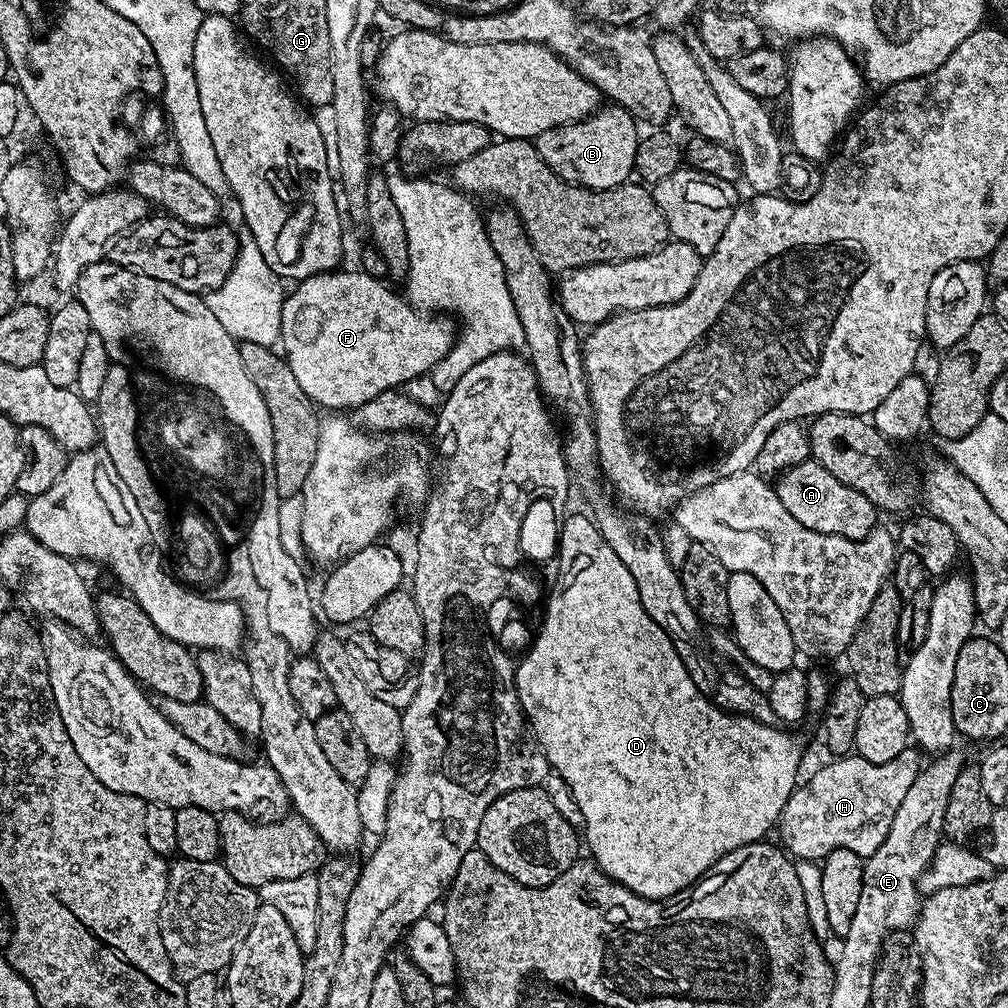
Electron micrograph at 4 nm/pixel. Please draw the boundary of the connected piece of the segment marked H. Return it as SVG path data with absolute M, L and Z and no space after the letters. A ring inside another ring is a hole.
M909 746L898 758L881 764L871 764L855 754L833 759L833 764L818 769L808 784L801 783L786 802L778 821L779 843L797 861L820 862L839 848L854 850L865 858L872 856L890 834L898 806L921 772L919 755L915 747Z

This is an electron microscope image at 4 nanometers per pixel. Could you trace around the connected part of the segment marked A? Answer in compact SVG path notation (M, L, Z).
M813 458L789 468L775 481L774 487L782 506L786 506L786 510L790 510L790 514L794 514L794 518L798 518L802 526L815 532L865 540L877 527L878 509L866 495L838 481Z

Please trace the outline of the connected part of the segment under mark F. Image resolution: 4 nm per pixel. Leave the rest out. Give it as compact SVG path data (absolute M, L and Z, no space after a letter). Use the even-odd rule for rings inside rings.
M333 270L330 272L319 272L310 278L299 281L295 285L296 288L287 293L284 298L284 305L282 306L281 318L281 334L279 343L284 346L282 355L287 360L290 370L294 374L298 386L302 386L302 390L306 390L306 394L311 398L313 404L319 406L324 410L348 410L344 408L352 408L352 410L359 410L364 403L370 402L371 399L378 398L378 394L383 391L390 391L392 389L399 389L401 386L407 386L412 379L417 379L420 376L427 376L433 370L439 360L446 361L449 359L453 344L458 339L457 325L452 325L447 315L444 314L425 314L423 311L417 310L408 303L403 295L400 296L396 292L391 292L387 288L384 280L376 280L370 277L361 270L355 272L344 272L345 270Z

